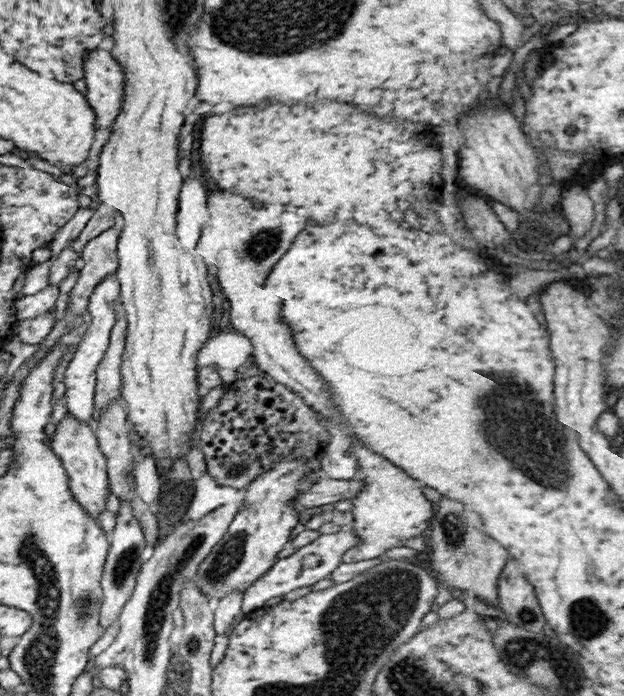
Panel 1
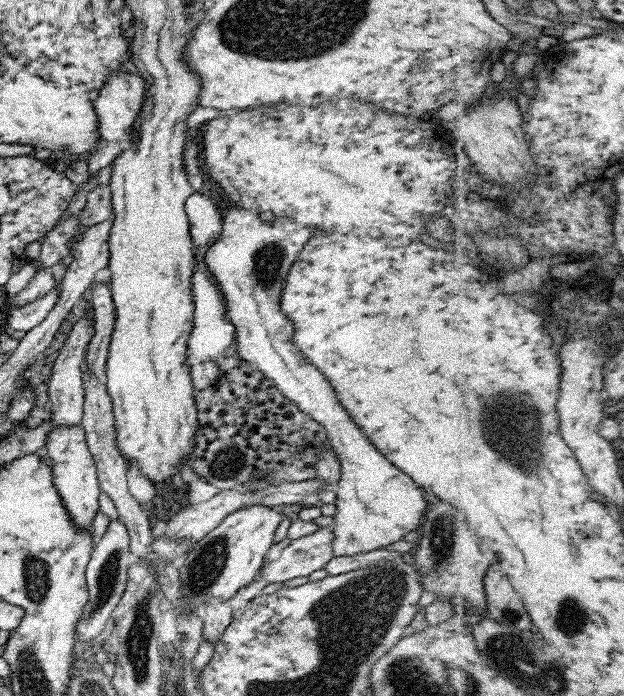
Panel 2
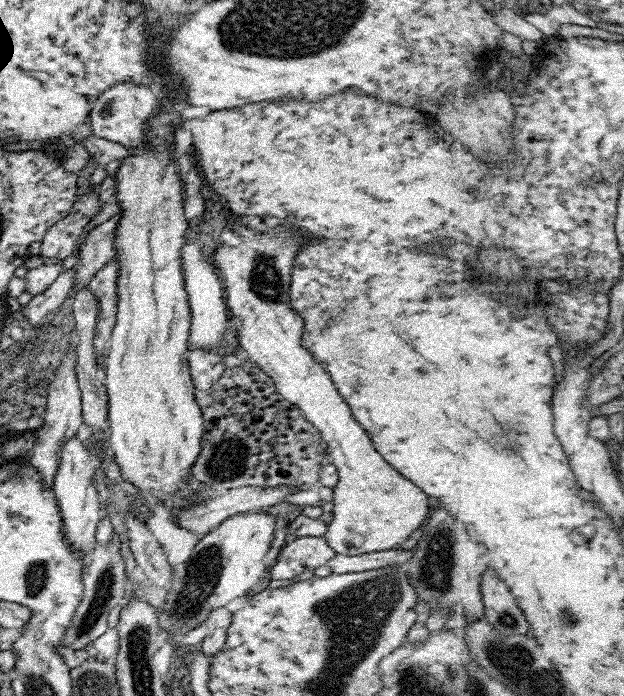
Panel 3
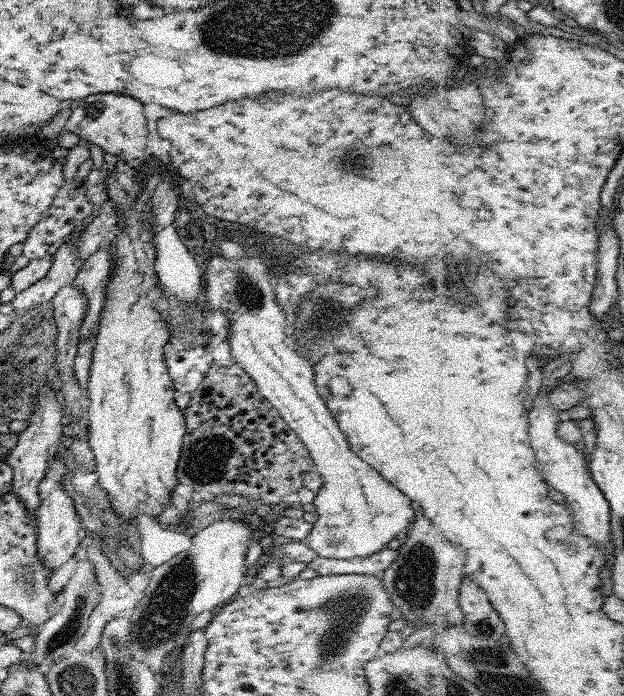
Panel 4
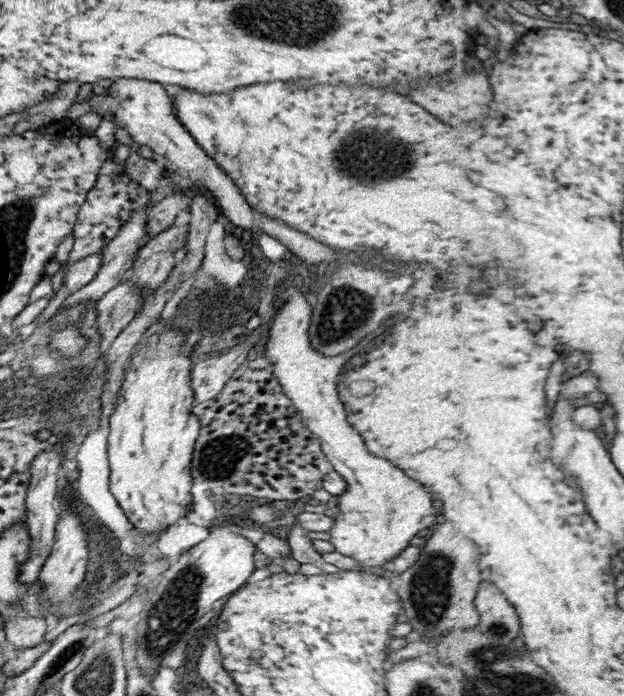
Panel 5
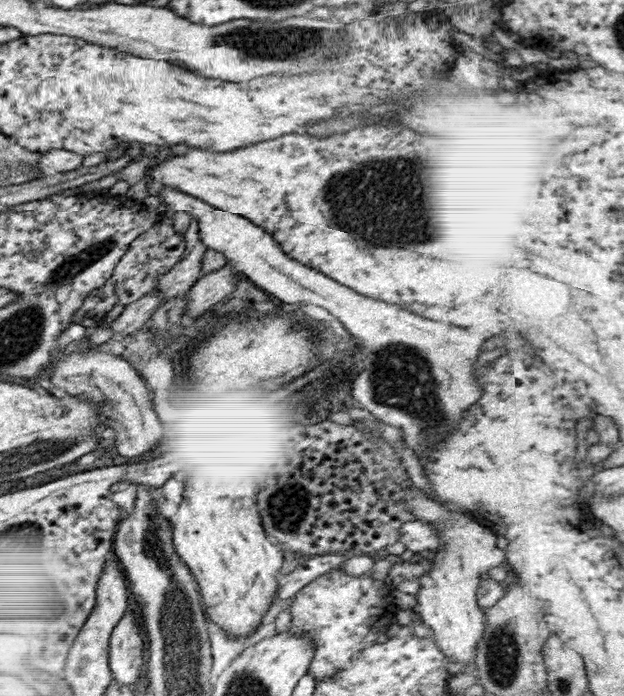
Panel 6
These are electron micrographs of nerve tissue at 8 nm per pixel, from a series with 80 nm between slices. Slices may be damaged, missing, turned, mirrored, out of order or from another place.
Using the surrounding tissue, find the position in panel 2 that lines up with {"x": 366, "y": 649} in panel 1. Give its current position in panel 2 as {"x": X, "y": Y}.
{"x": 355, "y": 643}

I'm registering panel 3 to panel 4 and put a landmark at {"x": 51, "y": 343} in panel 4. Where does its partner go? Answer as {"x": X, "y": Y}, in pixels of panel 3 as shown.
{"x": 71, "y": 340}

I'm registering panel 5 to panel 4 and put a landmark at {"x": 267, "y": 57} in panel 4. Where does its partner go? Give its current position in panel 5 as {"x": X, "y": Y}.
{"x": 292, "y": 49}

